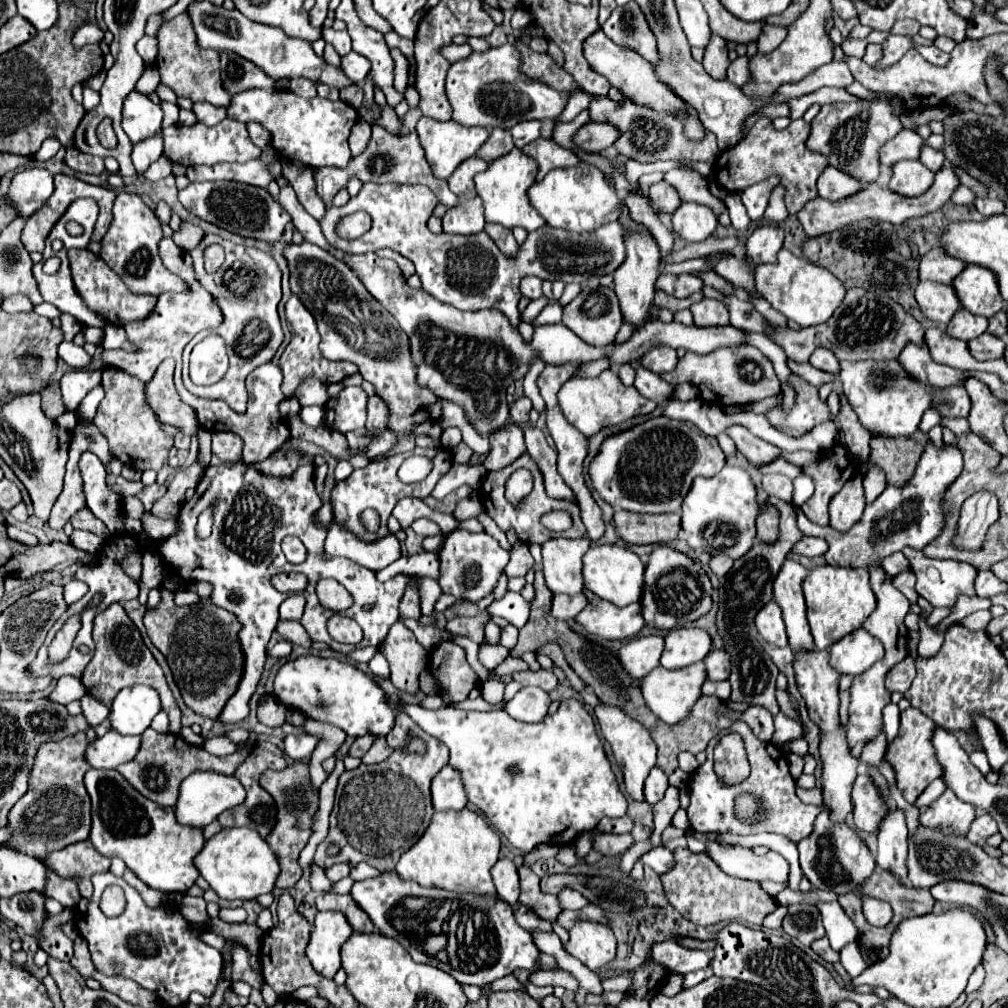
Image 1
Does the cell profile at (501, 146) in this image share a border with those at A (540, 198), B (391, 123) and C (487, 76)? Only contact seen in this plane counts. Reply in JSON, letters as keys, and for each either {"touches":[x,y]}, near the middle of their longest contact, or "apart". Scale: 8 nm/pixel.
{"A":"apart","B":"apart","C":{"touches":[501,128]}}

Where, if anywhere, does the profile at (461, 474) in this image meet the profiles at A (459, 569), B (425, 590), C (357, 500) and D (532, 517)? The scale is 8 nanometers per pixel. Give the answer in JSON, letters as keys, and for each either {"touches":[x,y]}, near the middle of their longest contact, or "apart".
{"A":"apart","B":"apart","C":{"touches":[441,478]},"D":{"touches":[482,481]}}

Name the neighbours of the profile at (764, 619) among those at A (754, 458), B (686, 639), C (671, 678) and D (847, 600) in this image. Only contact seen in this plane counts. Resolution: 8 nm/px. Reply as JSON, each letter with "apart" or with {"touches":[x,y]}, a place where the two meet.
{"A":"apart","B":"apart","C":"apart","D":"apart"}

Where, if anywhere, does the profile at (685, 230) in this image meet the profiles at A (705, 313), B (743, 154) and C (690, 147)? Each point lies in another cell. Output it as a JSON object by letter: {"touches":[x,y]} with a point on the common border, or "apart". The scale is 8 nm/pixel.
{"A":"apart","B":"apart","C":"apart"}

